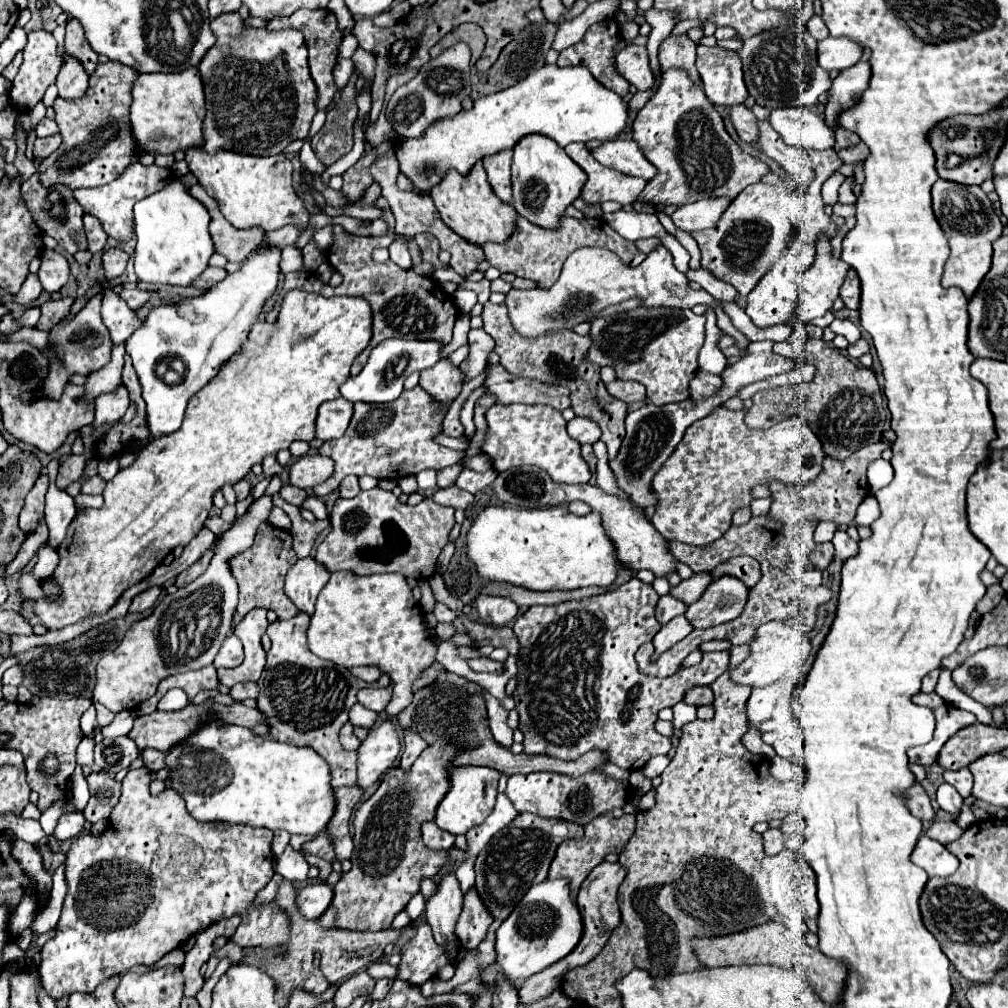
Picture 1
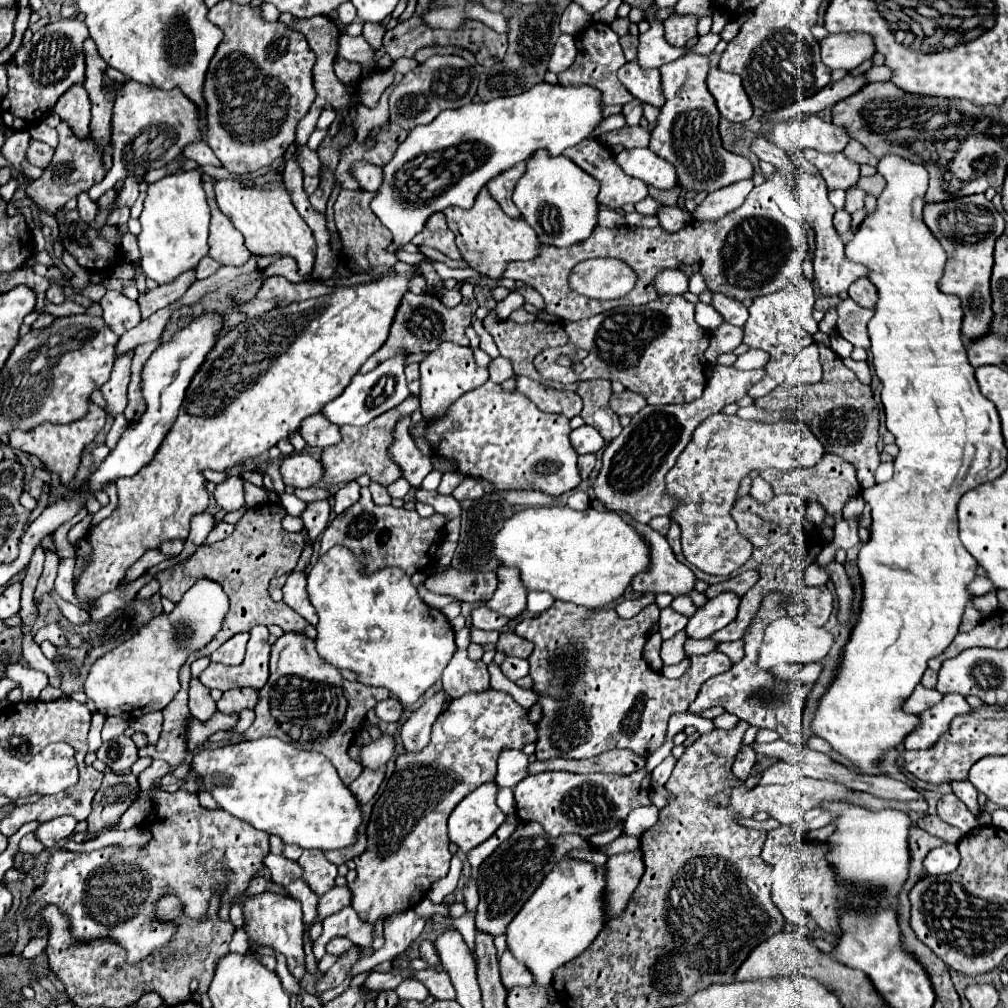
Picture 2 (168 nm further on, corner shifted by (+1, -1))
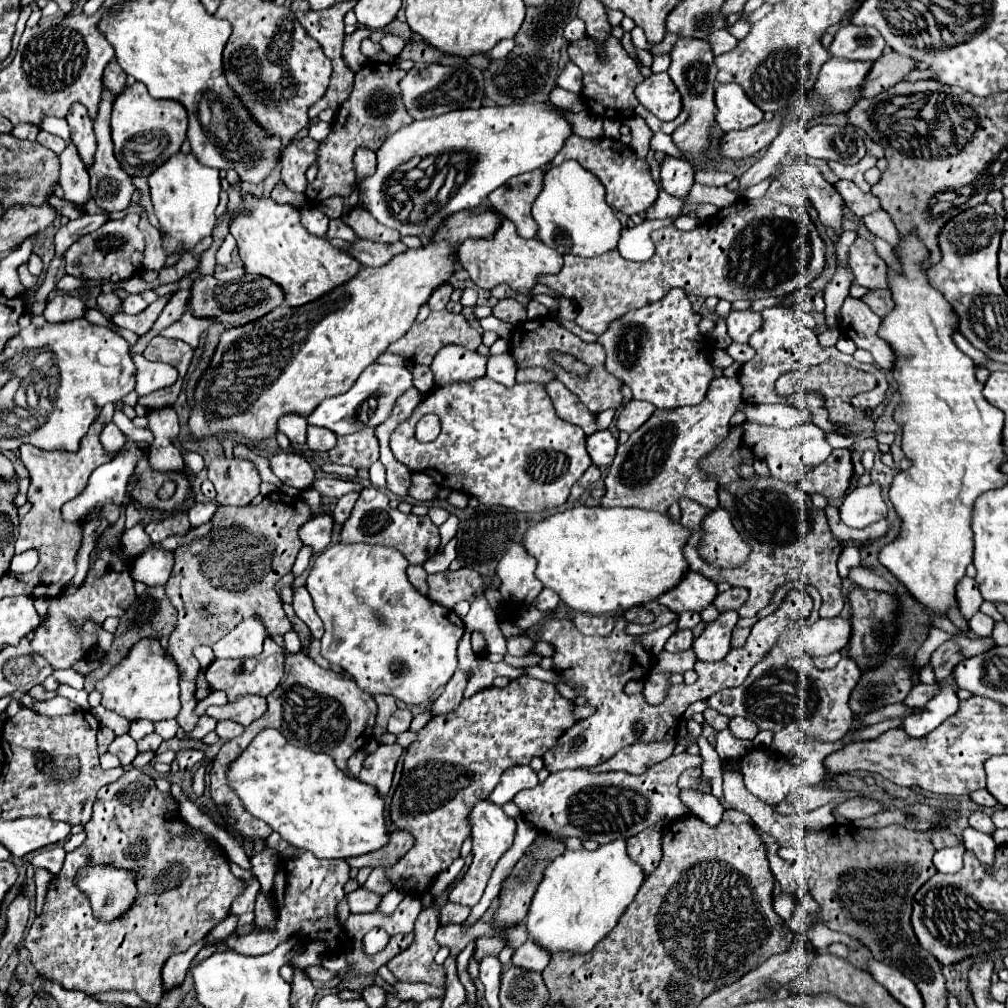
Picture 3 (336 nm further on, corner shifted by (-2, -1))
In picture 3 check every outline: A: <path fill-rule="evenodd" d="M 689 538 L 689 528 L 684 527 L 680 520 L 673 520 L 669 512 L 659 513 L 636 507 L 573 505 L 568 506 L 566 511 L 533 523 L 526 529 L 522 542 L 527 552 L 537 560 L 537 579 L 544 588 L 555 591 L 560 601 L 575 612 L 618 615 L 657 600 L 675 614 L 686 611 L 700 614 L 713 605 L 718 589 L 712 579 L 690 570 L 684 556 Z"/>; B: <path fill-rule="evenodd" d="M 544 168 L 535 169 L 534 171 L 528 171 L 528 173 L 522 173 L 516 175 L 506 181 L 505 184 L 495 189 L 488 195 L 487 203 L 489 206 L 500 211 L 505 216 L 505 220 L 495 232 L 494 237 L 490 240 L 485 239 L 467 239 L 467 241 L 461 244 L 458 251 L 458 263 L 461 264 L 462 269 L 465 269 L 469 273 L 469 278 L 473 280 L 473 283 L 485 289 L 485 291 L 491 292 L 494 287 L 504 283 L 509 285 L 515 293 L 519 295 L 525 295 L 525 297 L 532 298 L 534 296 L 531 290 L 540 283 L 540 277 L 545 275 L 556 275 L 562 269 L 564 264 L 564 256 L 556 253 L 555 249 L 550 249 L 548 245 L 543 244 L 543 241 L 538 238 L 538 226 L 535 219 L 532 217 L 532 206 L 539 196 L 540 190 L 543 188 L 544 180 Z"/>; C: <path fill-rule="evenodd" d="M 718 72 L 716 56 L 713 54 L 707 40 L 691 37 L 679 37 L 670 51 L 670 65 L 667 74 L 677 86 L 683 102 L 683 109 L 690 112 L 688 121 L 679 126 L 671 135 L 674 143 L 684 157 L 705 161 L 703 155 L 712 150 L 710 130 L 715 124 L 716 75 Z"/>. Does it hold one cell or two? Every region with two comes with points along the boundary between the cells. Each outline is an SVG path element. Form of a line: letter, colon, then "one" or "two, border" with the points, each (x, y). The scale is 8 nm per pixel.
A: two, border (690, 570), (673, 587), (667, 589), (655, 599)
B: two, border (506, 218), (514, 224), (516, 231), (524, 238), (537, 238)
C: one

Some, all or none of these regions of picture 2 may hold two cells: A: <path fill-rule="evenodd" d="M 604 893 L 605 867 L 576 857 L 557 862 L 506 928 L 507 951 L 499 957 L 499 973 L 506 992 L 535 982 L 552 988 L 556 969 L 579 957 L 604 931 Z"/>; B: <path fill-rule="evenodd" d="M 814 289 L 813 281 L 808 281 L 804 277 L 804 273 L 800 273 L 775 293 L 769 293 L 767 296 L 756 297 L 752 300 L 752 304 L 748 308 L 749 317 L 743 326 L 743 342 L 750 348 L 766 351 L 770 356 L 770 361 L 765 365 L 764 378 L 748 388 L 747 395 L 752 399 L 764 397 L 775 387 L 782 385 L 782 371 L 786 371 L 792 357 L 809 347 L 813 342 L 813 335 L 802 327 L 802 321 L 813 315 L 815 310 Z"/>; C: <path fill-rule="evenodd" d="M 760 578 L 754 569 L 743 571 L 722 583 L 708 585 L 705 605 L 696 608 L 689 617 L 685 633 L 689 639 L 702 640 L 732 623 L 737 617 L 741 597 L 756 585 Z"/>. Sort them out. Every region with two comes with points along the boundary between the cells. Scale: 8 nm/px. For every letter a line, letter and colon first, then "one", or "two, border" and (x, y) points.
A: two, border (507, 950), (530, 971), (535, 981)
B: one
C: two, border (740, 597), (733, 591), (722, 591), (714, 597), (707, 599)

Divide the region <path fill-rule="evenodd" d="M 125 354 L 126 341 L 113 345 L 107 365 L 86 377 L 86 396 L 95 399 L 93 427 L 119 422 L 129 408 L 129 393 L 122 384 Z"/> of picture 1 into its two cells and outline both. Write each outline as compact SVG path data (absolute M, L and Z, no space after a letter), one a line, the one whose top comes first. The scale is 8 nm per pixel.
M126 341L115 344L111 349L111 360L87 376L84 384L88 399L95 399L101 394L114 392L122 384L122 370L124 367L124 357L126 354Z
M124 384L114 392L101 394L95 398L95 414L93 427L100 427L105 423L117 423L123 418L129 408L129 393Z

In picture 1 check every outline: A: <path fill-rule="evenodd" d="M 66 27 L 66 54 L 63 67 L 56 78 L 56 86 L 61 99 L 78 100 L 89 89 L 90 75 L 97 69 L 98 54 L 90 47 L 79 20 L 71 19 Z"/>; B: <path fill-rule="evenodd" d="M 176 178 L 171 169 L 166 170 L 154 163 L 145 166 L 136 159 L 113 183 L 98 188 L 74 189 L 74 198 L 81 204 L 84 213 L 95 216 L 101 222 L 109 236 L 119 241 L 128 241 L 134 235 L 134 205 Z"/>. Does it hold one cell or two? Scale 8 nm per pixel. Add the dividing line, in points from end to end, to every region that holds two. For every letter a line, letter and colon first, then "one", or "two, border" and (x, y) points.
A: two, border (65, 55), (76, 59), (81, 64), (83, 70), (89, 75)
B: one

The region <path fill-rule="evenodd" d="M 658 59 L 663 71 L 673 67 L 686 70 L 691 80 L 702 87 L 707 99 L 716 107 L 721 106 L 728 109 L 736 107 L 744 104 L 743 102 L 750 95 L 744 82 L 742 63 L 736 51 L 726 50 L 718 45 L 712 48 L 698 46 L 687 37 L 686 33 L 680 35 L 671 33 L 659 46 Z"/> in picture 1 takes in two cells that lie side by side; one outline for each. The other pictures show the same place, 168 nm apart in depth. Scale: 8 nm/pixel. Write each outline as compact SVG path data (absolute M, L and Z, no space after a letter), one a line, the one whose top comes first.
M669 34L661 42L658 48L658 59L660 68L665 71L668 68L681 68L686 70L691 80L698 85L702 85L701 78L696 69L696 50L698 45L692 42L687 34Z
M699 45L696 50L696 69L705 96L716 107L736 107L744 104L750 95L736 51L718 45L712 48Z

